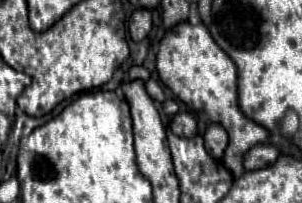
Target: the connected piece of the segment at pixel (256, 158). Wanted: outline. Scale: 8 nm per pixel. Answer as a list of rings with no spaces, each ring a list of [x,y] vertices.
[[[255,145],[247,151],[245,155],[245,169],[253,171],[253,169],[263,169],[267,165],[273,165],[279,157],[279,149],[275,145]]]

